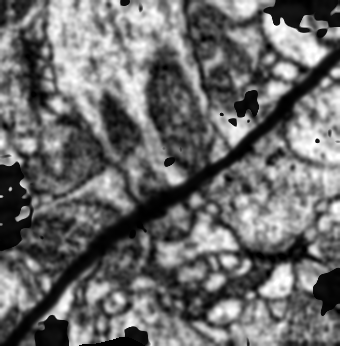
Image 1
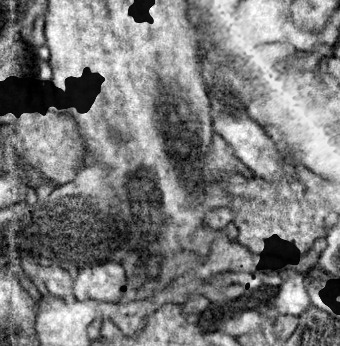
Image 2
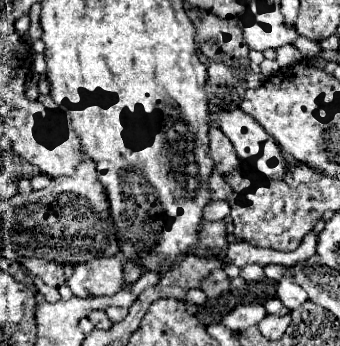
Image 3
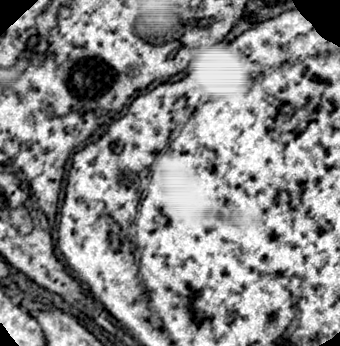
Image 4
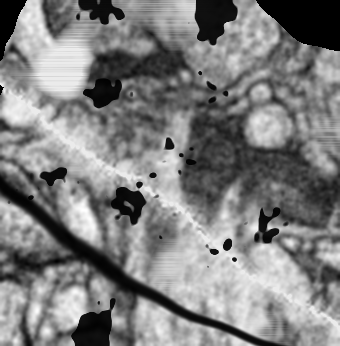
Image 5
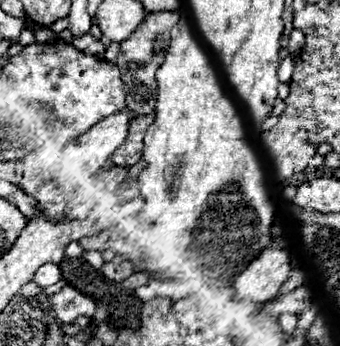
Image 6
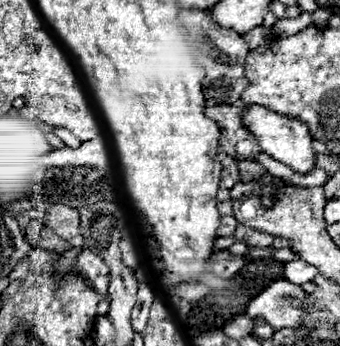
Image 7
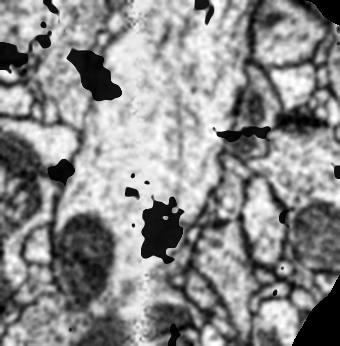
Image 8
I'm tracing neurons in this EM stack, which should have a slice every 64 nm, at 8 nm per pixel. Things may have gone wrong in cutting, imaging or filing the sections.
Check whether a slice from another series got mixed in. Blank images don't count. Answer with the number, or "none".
4

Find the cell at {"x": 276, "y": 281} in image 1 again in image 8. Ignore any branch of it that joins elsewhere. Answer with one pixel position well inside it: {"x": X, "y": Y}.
{"x": 214, "y": 343}

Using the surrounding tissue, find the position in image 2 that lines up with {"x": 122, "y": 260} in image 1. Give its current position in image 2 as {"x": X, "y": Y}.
{"x": 143, "y": 285}

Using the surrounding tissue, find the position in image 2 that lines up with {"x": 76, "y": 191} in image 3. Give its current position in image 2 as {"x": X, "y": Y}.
{"x": 81, "y": 198}

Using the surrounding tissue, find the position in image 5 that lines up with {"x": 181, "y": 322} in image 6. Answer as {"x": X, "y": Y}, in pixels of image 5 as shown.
{"x": 226, "y": 57}

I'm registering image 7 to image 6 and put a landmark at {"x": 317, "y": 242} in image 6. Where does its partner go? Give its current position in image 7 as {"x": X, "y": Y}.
{"x": 27, "y": 190}

